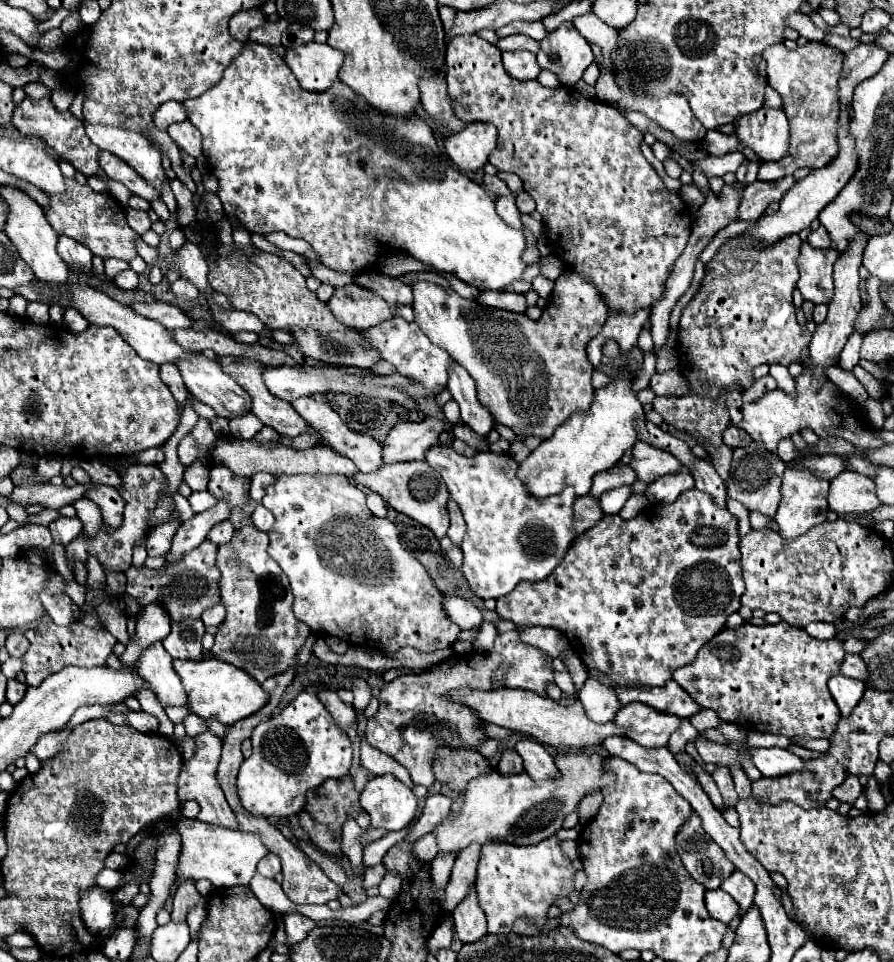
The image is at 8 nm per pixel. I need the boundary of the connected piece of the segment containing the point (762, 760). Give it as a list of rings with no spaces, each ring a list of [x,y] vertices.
[[[753,749],[753,765],[765,775],[765,777],[779,777],[793,771],[801,771],[805,767],[805,761],[787,749]]]

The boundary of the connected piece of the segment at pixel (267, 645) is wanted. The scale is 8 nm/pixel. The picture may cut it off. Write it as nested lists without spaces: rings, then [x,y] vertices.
[[[253,525],[241,527],[233,533],[227,545],[217,551],[217,567],[221,571],[219,591],[221,603],[227,609],[225,621],[219,625],[213,645],[213,657],[227,661],[253,679],[263,683],[265,679],[287,671],[297,663],[297,651],[303,647],[311,629],[293,615],[293,593],[289,579],[281,567],[267,553],[267,533]]]

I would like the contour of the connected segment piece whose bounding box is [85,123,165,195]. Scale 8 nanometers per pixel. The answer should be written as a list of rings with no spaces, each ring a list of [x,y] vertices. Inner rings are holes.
[[[85,123],[85,131],[99,149],[105,149],[105,151],[117,155],[119,159],[123,159],[151,187],[155,187],[155,191],[159,195],[163,193],[165,173],[161,167],[161,153],[143,135],[125,131],[119,127],[91,125],[91,123]]]

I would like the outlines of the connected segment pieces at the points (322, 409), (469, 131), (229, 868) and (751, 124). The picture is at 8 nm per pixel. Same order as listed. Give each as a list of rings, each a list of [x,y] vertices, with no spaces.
[[[301,397],[301,399],[295,399],[291,405],[299,415],[303,415],[303,419],[313,429],[317,429],[321,433],[321,437],[323,437],[323,441],[327,445],[331,445],[337,453],[349,457],[357,465],[357,469],[361,473],[371,473],[371,471],[375,471],[375,469],[379,469],[383,465],[381,463],[381,445],[375,439],[371,439],[369,435],[361,435],[361,433],[355,433],[355,431],[347,429],[347,425],[341,421],[341,417],[327,403],[315,401],[313,397]]]
[[[469,123],[461,133],[445,139],[445,151],[461,171],[479,171],[495,149],[497,129],[491,123]]]
[[[181,817],[177,821],[177,829],[183,841],[179,865],[177,865],[177,883],[183,883],[187,879],[191,881],[207,879],[215,887],[249,885],[257,863],[267,855],[265,845],[253,833],[223,829],[223,827],[207,825],[197,819],[187,819],[187,817]]]
[[[761,107],[753,115],[741,115],[733,125],[741,145],[753,149],[761,161],[779,161],[787,155],[789,123],[781,109]]]

